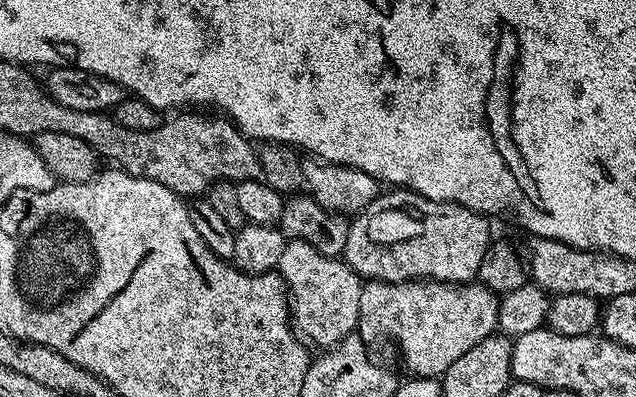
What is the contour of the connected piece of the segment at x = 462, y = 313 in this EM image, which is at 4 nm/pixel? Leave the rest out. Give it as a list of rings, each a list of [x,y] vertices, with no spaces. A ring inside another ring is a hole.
[[[379,279],[364,282],[357,334],[364,343],[391,338],[399,346],[399,355],[411,377],[442,377],[477,341],[485,341],[496,330],[499,301],[495,292],[478,281],[436,283],[412,281],[383,283]]]

